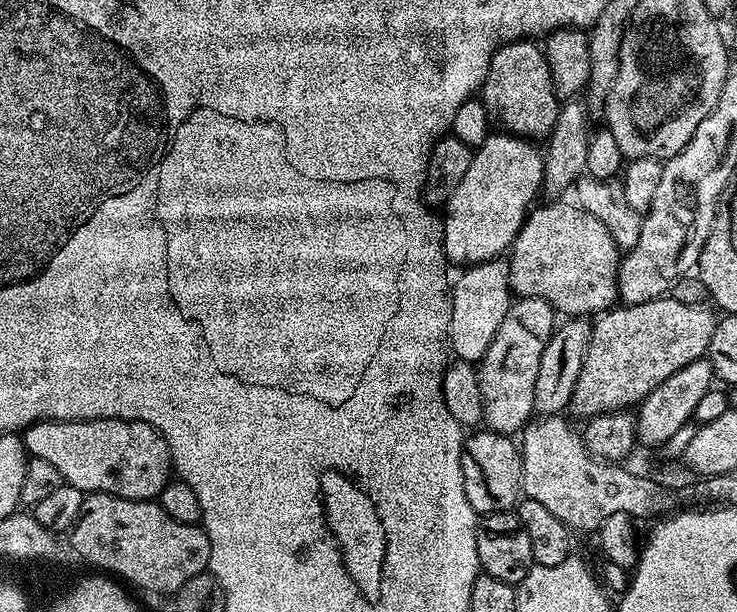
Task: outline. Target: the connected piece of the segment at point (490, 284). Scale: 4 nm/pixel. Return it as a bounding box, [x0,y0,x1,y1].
[448,258,514,362]

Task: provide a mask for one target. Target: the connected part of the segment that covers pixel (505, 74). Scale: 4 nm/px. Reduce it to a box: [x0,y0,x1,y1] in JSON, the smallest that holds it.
[482,40,561,138]

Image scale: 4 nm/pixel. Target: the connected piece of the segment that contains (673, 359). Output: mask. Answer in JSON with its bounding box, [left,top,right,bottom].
[571,298,717,418]

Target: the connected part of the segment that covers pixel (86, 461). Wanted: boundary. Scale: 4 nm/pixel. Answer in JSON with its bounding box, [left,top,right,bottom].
[23,420,173,500]

